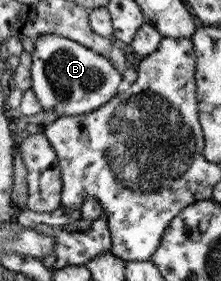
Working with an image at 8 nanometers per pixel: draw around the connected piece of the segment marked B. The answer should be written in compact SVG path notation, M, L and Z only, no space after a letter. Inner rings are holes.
M40 35L31 55L31 89L42 110L58 117L86 115L112 100L122 81L122 73L109 58L91 51L84 45L60 35Z

